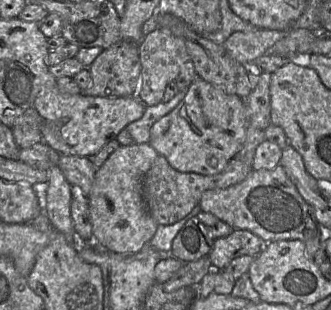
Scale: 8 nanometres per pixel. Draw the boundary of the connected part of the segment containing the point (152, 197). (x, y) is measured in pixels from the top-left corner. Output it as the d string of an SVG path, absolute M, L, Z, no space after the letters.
M158 155L142 184L142 195L146 209L157 225L170 225L187 216L198 206L203 192L211 189L225 189L244 180L253 170L250 165L233 157L219 173L205 176L198 173L184 173L175 170L164 156Z

